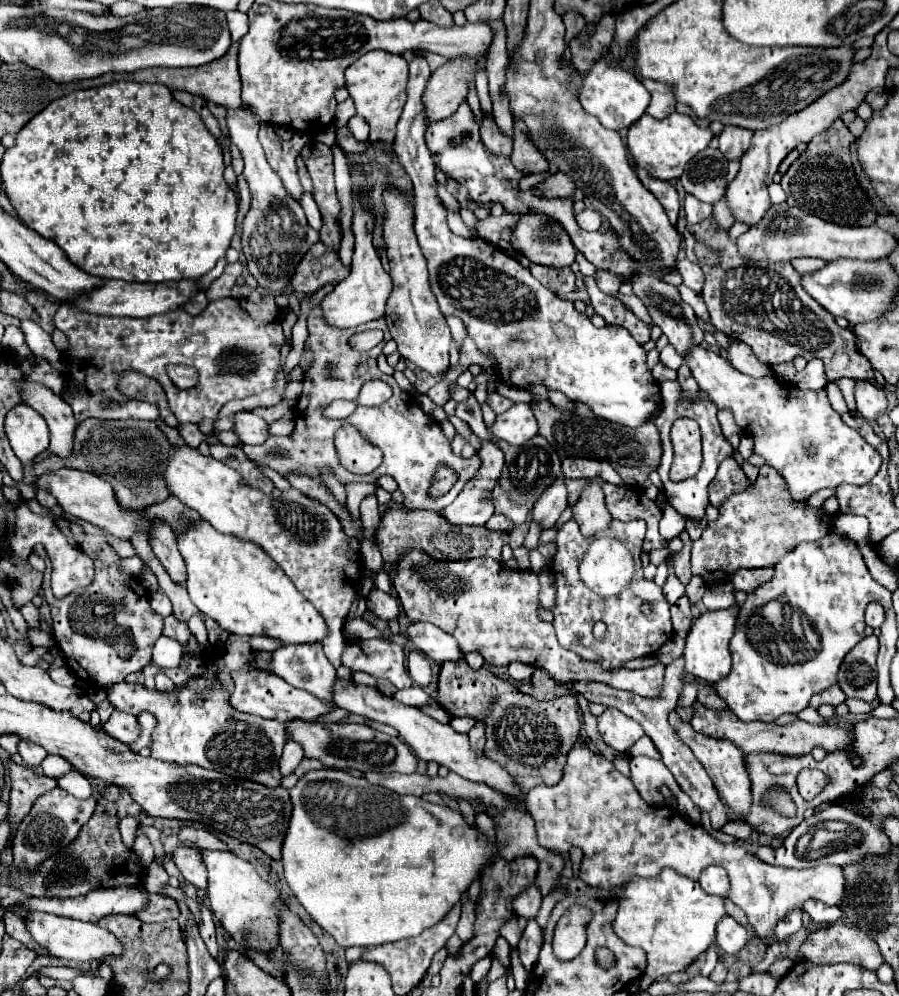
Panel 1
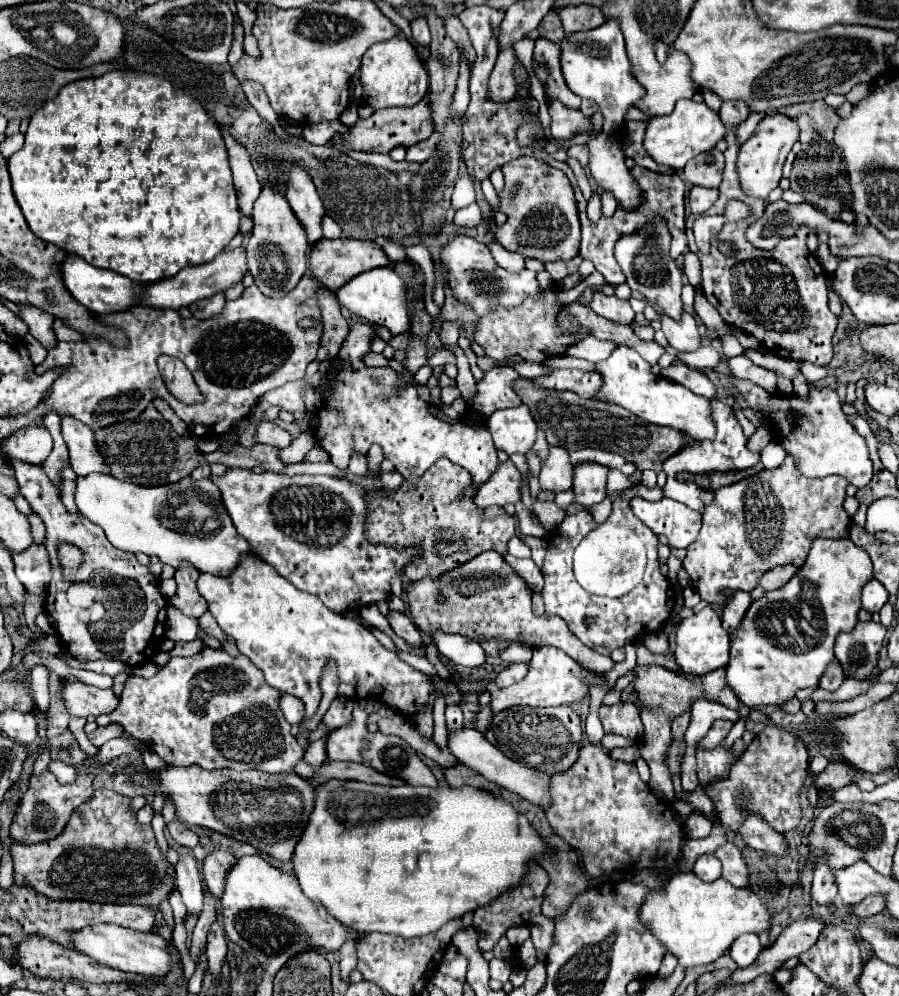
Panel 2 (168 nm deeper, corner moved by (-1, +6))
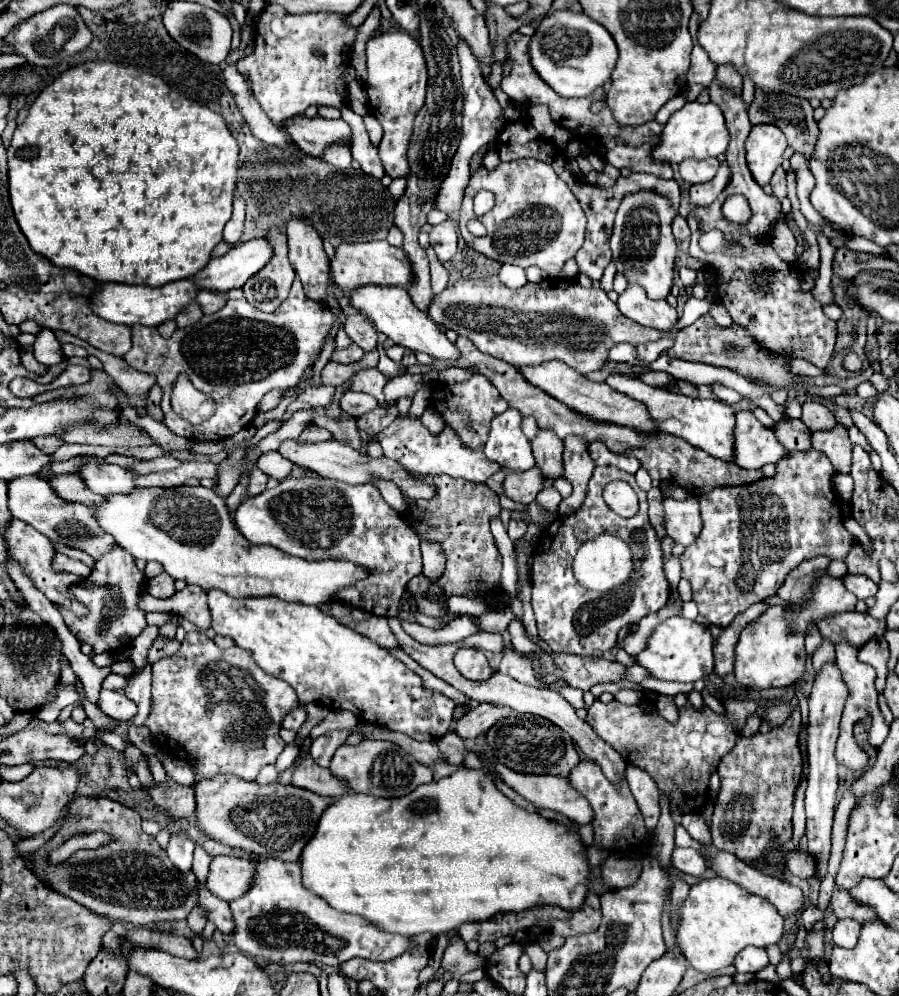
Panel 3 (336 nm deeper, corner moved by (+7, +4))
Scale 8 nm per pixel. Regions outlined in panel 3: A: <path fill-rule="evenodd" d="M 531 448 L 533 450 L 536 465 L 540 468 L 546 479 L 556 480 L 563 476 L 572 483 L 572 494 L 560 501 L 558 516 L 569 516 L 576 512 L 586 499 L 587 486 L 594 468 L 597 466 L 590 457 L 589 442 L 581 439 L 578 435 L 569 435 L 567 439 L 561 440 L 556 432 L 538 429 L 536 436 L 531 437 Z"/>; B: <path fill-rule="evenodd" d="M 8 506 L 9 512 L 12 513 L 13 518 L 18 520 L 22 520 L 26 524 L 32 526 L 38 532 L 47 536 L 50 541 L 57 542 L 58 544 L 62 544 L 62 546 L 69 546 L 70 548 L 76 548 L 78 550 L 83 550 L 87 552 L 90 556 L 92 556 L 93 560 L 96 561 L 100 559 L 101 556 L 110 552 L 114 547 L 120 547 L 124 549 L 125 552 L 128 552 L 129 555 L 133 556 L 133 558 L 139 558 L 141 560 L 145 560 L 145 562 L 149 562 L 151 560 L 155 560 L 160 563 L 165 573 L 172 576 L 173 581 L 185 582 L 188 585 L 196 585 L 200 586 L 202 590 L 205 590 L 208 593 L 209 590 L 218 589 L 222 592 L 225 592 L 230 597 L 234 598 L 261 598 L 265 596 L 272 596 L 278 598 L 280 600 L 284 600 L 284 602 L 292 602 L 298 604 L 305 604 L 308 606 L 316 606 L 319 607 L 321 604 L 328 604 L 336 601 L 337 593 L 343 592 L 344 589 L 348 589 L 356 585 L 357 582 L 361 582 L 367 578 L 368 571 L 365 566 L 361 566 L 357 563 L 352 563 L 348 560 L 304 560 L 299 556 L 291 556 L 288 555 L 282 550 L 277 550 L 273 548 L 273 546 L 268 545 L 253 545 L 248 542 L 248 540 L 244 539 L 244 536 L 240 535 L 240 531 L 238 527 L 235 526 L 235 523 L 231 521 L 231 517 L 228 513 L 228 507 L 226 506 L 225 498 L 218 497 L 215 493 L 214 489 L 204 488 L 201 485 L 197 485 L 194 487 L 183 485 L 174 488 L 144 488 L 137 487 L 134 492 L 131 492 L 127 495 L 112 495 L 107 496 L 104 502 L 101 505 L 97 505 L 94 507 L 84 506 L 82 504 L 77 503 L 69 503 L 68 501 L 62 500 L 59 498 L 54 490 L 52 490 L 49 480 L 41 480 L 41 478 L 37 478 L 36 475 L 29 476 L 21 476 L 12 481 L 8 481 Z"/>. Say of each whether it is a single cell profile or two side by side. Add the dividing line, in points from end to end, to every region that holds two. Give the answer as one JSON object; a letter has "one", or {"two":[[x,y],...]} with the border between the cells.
{"A":{"two":[[563,441],[562,458],[563,475]]},"B":{"two":[[92,508],[95,520],[112,536],[117,546]]}}

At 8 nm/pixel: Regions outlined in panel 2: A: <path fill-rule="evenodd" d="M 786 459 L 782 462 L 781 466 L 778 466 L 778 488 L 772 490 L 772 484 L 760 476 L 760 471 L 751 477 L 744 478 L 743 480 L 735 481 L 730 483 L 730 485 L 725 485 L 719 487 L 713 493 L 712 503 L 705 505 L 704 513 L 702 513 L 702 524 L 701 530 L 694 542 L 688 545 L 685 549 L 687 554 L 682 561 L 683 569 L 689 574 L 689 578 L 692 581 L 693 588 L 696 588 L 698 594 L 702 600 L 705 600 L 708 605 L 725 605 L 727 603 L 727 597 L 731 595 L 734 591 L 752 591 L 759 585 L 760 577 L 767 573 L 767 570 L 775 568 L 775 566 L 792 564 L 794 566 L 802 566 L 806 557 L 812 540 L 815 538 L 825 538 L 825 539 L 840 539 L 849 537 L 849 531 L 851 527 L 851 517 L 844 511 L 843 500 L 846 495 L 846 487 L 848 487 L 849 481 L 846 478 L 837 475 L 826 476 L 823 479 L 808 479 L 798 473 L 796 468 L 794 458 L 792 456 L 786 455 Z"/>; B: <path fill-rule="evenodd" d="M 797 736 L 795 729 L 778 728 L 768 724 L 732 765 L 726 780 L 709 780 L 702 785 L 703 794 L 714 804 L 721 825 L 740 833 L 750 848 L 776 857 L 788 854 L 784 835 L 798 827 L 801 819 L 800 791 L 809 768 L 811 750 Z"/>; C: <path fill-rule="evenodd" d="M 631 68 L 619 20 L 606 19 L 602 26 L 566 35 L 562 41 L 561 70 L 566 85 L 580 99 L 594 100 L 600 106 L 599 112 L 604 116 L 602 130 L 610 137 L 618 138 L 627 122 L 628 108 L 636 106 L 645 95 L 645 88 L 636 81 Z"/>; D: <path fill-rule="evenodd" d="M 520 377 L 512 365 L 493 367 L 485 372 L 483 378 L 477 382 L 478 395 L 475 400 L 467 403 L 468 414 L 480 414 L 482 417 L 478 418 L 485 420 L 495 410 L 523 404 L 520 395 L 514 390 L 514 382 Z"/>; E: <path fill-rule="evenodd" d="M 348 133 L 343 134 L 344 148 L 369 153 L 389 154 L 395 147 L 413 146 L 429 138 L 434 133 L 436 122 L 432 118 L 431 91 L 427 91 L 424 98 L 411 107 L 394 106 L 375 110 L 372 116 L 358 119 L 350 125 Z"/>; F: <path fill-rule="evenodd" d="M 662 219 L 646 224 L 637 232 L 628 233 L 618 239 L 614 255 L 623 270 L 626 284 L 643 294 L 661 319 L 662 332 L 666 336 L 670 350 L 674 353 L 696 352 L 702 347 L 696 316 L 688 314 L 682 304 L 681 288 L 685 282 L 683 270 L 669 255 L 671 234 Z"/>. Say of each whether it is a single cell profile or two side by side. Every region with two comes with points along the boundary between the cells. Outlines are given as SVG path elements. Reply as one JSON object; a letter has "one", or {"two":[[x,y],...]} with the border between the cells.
{"A":"one","B":{"two":[[739,831],[744,816],[748,812],[757,812],[773,829],[783,835]]},"C":"one","D":"one","E":"one","F":{"two":[[652,305],[654,304],[664,314],[674,320],[678,320],[684,310]]}}

